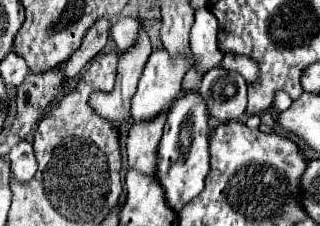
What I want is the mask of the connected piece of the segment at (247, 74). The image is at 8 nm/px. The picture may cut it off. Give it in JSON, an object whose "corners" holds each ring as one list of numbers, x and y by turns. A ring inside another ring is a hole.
{"corners":[[226,54,223,59,223,68,237,70,249,83,255,82,258,78,258,64,246,56]]}

